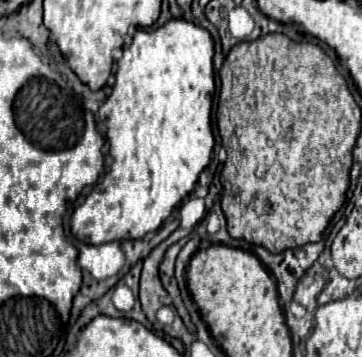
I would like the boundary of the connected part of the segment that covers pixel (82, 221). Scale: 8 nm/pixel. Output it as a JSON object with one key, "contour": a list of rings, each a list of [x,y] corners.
{"contour":[[[171,19],[159,29],[135,31],[133,43],[123,49],[123,57],[117,61],[113,91],[96,115],[99,120],[105,120],[105,135],[113,163],[97,185],[97,203],[75,207],[71,213],[71,233],[81,243],[97,245],[121,239],[141,239],[157,231],[171,211],[195,189],[197,177],[207,167],[213,151],[213,91],[213,39],[207,29],[185,19]]]}

